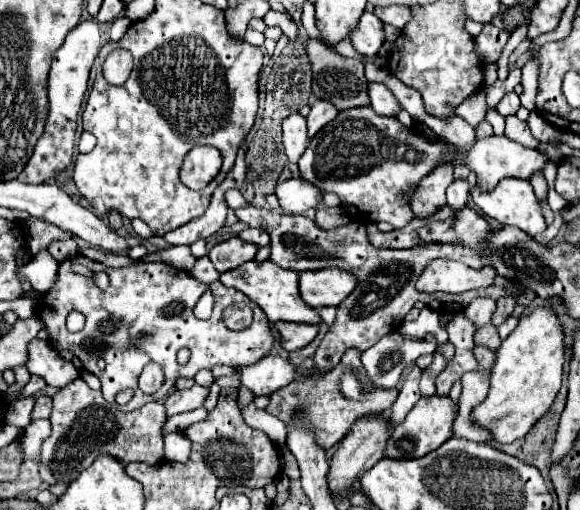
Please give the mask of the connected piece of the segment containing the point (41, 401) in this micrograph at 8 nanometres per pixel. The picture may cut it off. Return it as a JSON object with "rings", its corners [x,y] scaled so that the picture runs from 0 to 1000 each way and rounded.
{"rings":[[[64,776],[60,796],[53,808],[53,824],[84,820],[88,816],[88,776]]]}

